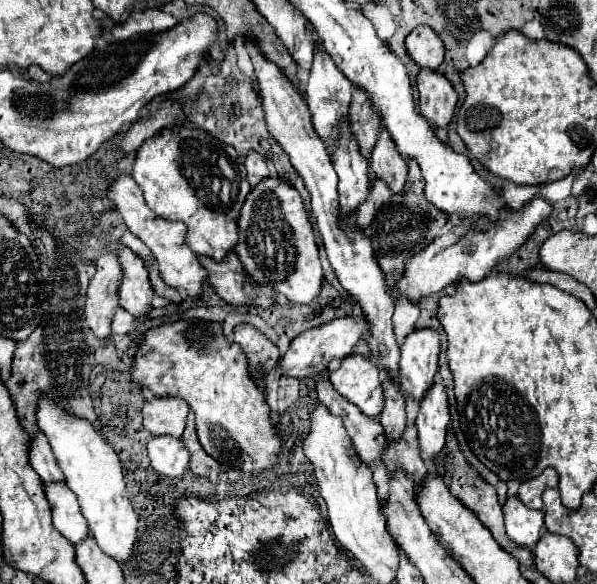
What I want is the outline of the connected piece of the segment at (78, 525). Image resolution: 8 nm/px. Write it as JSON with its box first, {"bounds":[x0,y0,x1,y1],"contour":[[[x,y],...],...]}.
{"bounds":[46,484,90,544],"contour":[[[46,484],[46,498],[52,506],[52,520],[54,528],[70,542],[70,544],[80,544],[90,536],[86,518],[80,512],[78,500],[74,492],[66,484]]]}

